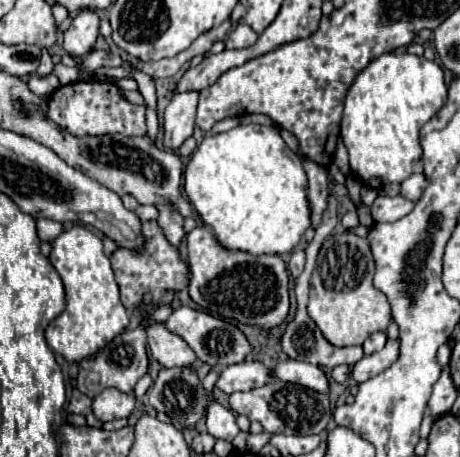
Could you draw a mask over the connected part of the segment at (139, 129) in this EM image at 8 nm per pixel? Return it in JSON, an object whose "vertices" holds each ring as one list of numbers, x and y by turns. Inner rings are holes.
{"vertices":[[73,82,67,86,59,86,49,96,47,118,57,126,65,128,73,136,103,136,103,134,125,134,125,136,145,136,145,110,147,106,131,104,123,98,121,90,113,82]]}

